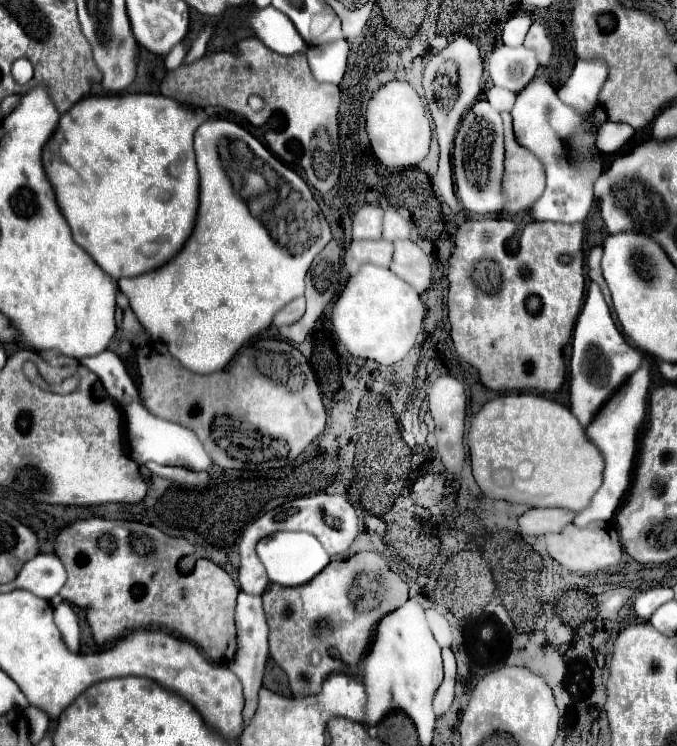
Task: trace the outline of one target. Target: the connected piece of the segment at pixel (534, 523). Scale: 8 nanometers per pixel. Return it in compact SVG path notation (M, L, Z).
M530 509L518 519L518 523L526 535L546 535L560 533L574 521L574 517L576 513L568 509Z

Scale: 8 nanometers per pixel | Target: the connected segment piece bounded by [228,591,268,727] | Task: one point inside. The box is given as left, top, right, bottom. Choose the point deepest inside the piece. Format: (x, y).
(248, 664)

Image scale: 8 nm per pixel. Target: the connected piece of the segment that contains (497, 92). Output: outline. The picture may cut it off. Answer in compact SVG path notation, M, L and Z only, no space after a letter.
M490 87L490 89L486 89L484 95L490 101L490 105L494 105L494 109L498 109L498 111L512 111L514 101L516 101L514 93L500 89L500 87Z

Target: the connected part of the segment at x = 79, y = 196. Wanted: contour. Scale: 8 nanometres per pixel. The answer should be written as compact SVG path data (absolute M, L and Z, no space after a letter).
M120 95L120 97L86 97L82 101L78 101L70 111L66 111L60 117L58 129L52 135L52 139L46 143L44 153L42 153L42 163L44 169L48 173L48 179L56 191L56 199L58 205L62 209L62 215L66 217L74 241L88 253L94 257L94 261L114 279L120 277L138 277L142 273L150 273L154 269L160 269L162 265L166 265L174 255L180 253L180 249L184 247L184 243L188 241L194 223L196 223L196 213L198 213L198 193L200 193L200 177L198 177L198 169L196 169L196 157L194 157L194 149L192 149L192 135L194 131L206 121L206 113L204 109L198 107L190 107L190 105L182 105L176 99L170 97L162 97L162 95Z

